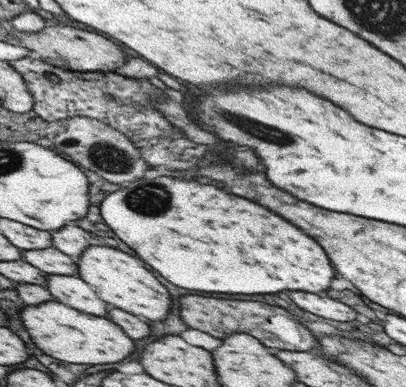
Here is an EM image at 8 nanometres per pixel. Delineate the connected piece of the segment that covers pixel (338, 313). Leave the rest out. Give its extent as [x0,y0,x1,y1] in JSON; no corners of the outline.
[290,292,360,322]

